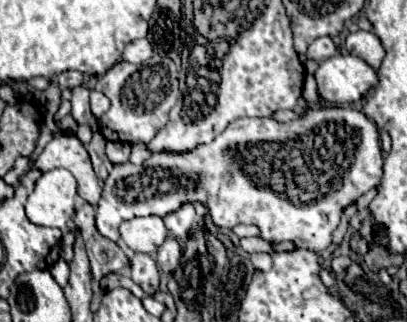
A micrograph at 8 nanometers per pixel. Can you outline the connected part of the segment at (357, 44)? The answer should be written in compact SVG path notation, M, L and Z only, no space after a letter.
M358 30L354 34L348 34L346 36L346 50L352 56L362 58L374 70L378 70L382 60L384 60L384 48L380 44L380 38L376 34L372 34L372 32Z

